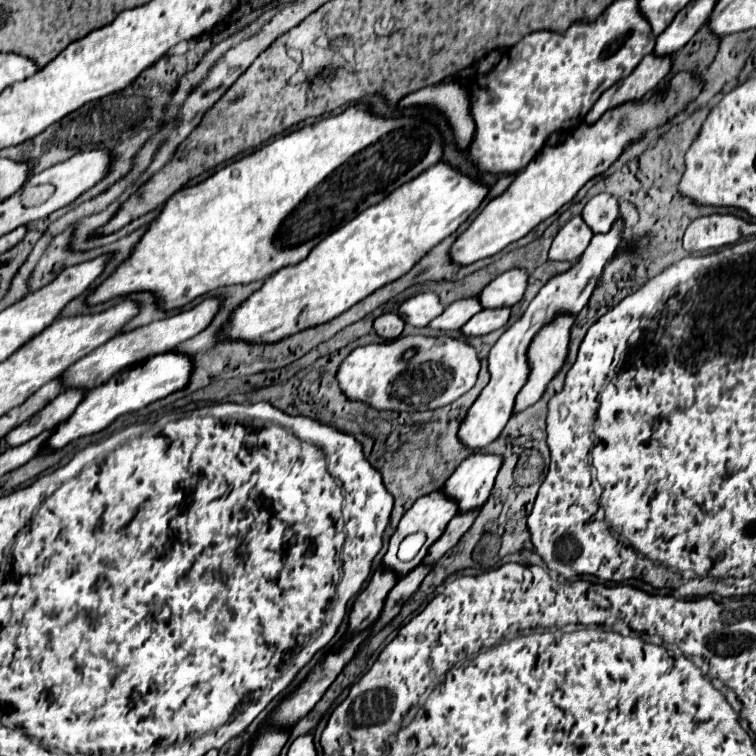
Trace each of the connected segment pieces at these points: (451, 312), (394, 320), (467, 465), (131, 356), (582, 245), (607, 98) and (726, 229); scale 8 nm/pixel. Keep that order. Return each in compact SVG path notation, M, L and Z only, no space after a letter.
M478 298L456 300L448 308L444 308L444 312L438 318L434 318L430 322L430 328L444 330L444 332L448 332L448 330L460 330L480 310L482 310L482 306L480 306Z
M388 312L388 314L382 314L374 320L374 330L378 336L382 336L384 340L392 340L392 338L398 338L402 334L402 328L404 328L404 322L398 314L394 312Z
M472 454L446 480L442 492L456 502L460 514L478 510L490 496L500 464L500 456Z
M214 296L214 298L202 300L192 310L168 316L164 320L156 320L148 326L140 326L130 332L122 332L120 336L116 336L116 340L110 340L108 344L104 344L104 348L96 348L96 352L90 352L88 356L84 356L84 360L78 360L72 368L68 368L68 372L64 372L64 376L68 376L68 388L80 386L80 388L92 390L92 388L108 382L116 372L120 372L132 364L144 362L148 356L156 356L160 352L174 350L178 344L190 340L192 336L202 332L214 320L214 316L218 314L220 308L222 308L222 300L218 296Z
M574 216L556 234L556 238L550 246L550 258L576 262L580 258L580 254L586 250L586 246L590 244L592 236L594 236L594 232L586 226L582 216Z
M648 54L644 60L636 66L636 72L628 76L628 80L620 80L620 84L614 84L600 96L600 100L592 106L588 116L584 118L588 124L594 124L606 110L620 106L626 100L640 100L644 92L650 92L656 88L656 84L672 70L672 56L658 56Z
M710 214L696 218L684 234L686 252L704 252L710 248L722 248L742 238L744 220L734 214Z

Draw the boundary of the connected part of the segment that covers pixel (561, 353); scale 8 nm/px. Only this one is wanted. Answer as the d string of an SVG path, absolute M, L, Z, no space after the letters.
M558 314L554 316L554 320L550 320L548 324L544 324L544 328L540 328L540 332L536 334L536 338L530 344L528 350L528 362L530 362L530 376L528 382L524 384L524 388L518 392L516 396L516 404L514 404L514 414L522 412L526 408L530 408L532 404L536 404L542 394L546 392L550 380L560 372L560 368L566 362L568 356L568 344L570 344L570 330L574 324L574 316L572 314Z

